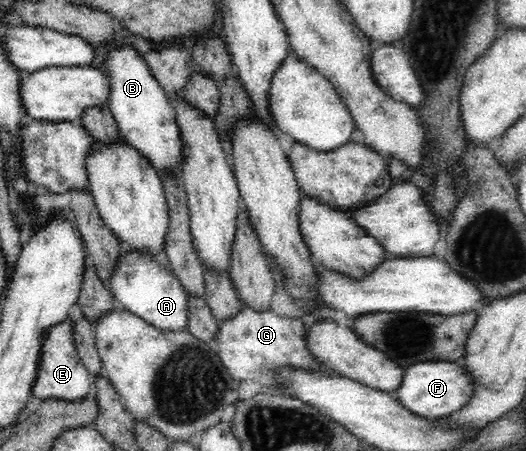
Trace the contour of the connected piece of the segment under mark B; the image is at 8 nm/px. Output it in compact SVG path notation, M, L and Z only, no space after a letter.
M114 46L110 48L110 54L108 54L108 62L104 64L106 68L107 86L110 86L110 94L108 96L108 106L92 106L92 108L86 108L81 113L80 120L78 121L88 134L94 137L94 142L98 141L116 141L123 137L123 140L130 141L132 145L144 157L148 158L148 161L152 162L152 166L155 166L158 170L161 178L162 174L174 175L179 177L180 187L184 187L181 175L181 140L180 140L180 127L177 126L176 115L173 114L172 106L170 106L169 96L166 96L164 89L159 85L159 81L155 79L152 70L148 69L146 61L142 60L136 50L128 48L128 46Z

